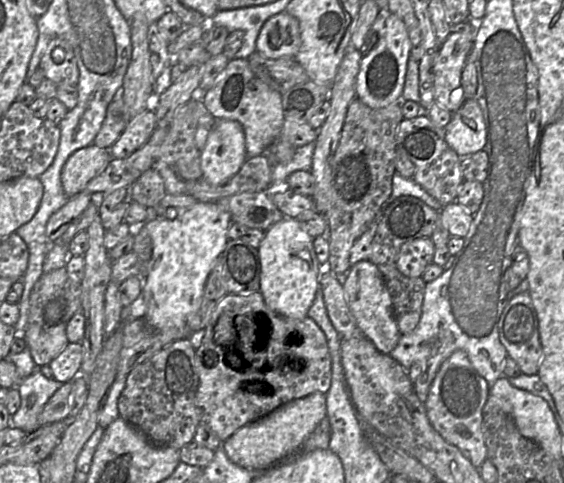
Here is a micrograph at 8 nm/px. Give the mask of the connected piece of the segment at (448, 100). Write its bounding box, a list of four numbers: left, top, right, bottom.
[433,20,477,113]

